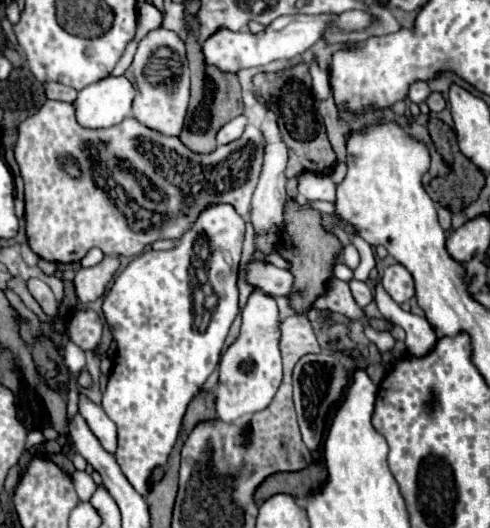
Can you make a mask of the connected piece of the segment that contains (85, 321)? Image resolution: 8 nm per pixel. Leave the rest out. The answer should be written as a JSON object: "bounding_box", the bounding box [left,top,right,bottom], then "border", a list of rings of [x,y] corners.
{"bounding_box":[68,310,102,350],"border":[[[76,310],[68,322],[68,332],[74,344],[82,350],[92,350],[102,338],[102,318],[94,310]]]}

